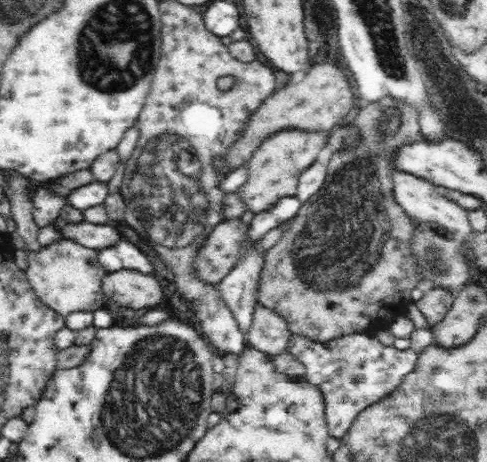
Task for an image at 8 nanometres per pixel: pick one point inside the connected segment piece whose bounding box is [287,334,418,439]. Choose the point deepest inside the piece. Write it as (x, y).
(353, 372)

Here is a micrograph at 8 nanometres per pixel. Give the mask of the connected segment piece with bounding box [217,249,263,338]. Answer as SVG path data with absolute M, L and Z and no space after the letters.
M254 249L217 284L226 307L237 320L238 331L242 332L245 338L257 307L256 294L262 265L260 250Z

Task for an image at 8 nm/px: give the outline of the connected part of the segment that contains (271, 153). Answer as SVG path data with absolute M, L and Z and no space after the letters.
M288 128L270 135L260 143L246 163L248 179L238 189L238 195L241 196L247 210L258 214L274 207L274 204L284 196L296 196L300 175L317 162L318 153L328 145L329 138L329 131L302 131L299 128Z

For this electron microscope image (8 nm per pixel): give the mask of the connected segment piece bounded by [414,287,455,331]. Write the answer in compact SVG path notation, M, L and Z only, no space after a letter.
M442 287L430 289L423 297L414 302L418 311L424 316L429 331L437 325L454 304L455 294Z

